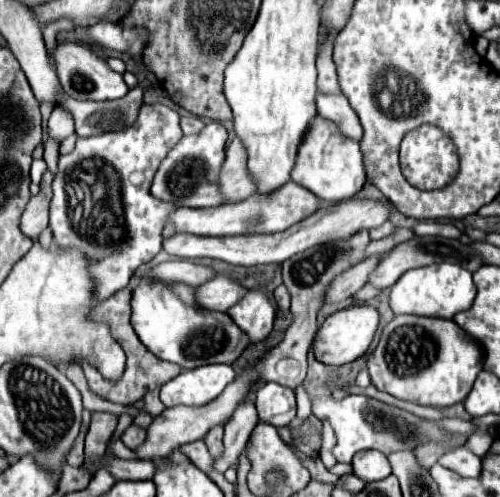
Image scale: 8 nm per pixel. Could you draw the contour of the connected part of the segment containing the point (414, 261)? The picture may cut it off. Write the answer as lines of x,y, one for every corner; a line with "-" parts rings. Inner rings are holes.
414,236
408,242
402,242
398,246
394,246
390,250
390,254
376,266
376,270
370,274
370,284
374,284
376,288
384,290
388,286
392,286
406,270
418,268
418,266
428,266
428,264
440,264
440,262
452,262
452,264
460,264
462,268
476,272
484,262
480,262
480,254
476,254
476,250
470,248
470,244
462,244
460,240
450,240
450,238
438,238
438,236

